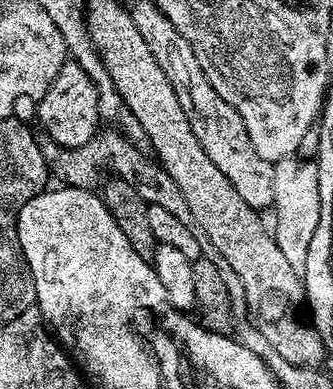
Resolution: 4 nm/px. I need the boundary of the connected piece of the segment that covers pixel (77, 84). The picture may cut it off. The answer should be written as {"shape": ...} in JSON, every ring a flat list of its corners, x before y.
{"shape":[[72,59,66,60,59,75,55,75,51,87,36,105,37,121,45,128,44,136,62,149,85,149,97,133,97,124,103,121,97,102,97,89,83,67,79,67]]}

